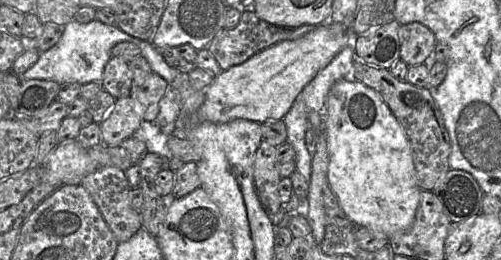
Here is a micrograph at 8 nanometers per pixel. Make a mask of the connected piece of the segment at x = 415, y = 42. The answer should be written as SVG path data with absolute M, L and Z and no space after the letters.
M422 23L401 25L400 59L408 66L430 63L436 43L435 34Z

